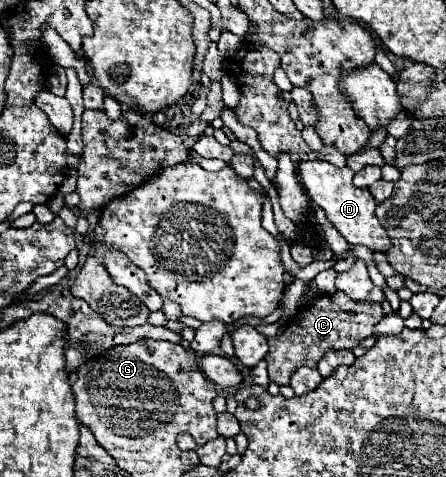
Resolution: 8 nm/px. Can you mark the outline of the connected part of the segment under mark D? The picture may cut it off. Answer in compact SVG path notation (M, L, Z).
M320 159L300 161L296 165L296 177L298 181L302 181L302 187L308 193L310 201L326 211L328 221L338 229L338 233L350 245L366 245L368 249L374 249L374 251L386 251L392 247L386 235L386 229L382 229L382 225L374 215L374 209L376 209L374 197L370 195L368 189L354 187L352 183L354 171L350 167L334 167L332 163L320 161Z

